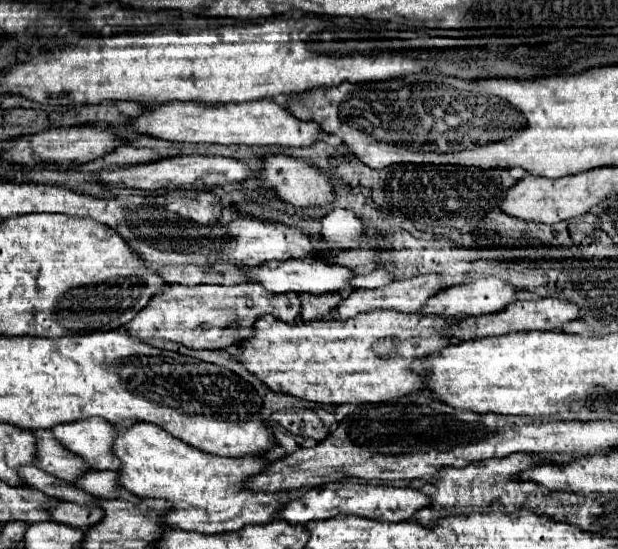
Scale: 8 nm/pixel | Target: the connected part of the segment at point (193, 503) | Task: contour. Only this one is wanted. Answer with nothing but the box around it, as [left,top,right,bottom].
[113,424,289,532]

